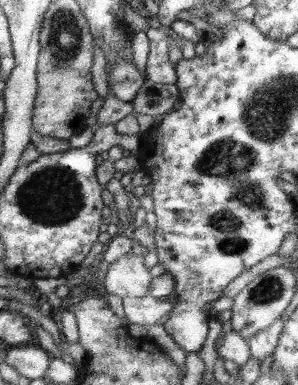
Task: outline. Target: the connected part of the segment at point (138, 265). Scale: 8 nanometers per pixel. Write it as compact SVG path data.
M128 252L107 270L102 290L123 297L140 298L148 296L153 277L144 265L144 255Z

